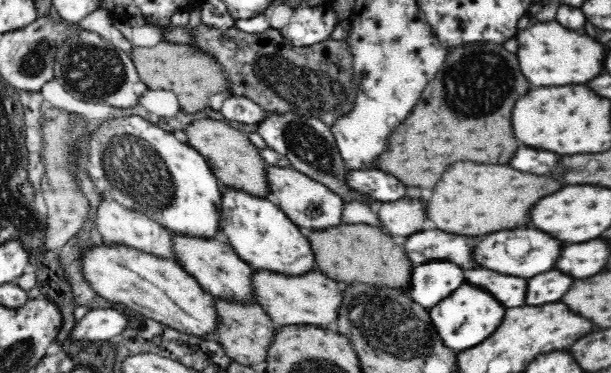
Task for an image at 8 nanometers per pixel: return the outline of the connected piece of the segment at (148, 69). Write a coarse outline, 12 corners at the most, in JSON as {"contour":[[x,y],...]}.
{"contour":[[196,45],[132,46],[149,89],[174,92],[185,112],[228,91],[222,65]]}

